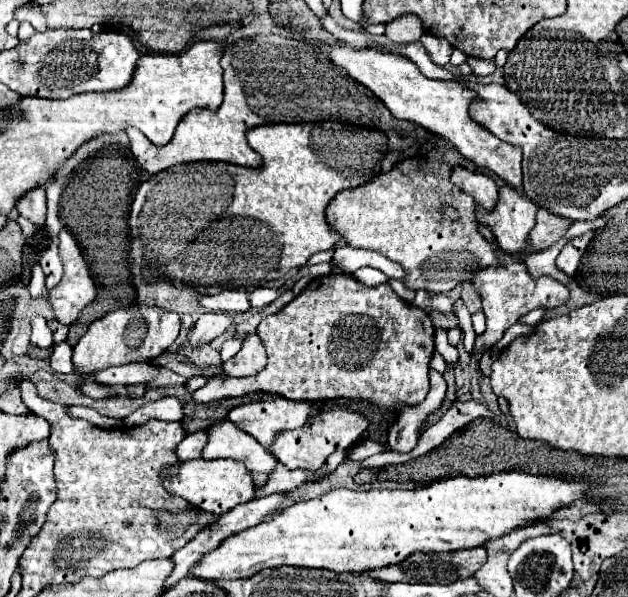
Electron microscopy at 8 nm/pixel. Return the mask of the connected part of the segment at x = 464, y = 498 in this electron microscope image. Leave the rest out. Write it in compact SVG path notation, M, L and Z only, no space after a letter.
M519 470L481 478L455 476L419 490L353 492L337 488L309 502L297 502L269 520L229 536L219 548L205 552L189 576L197 580L237 580L279 566L361 572L399 564L413 552L475 548L513 528L527 526L535 518L547 518L553 510L583 498L587 488L583 482L533 476Z

